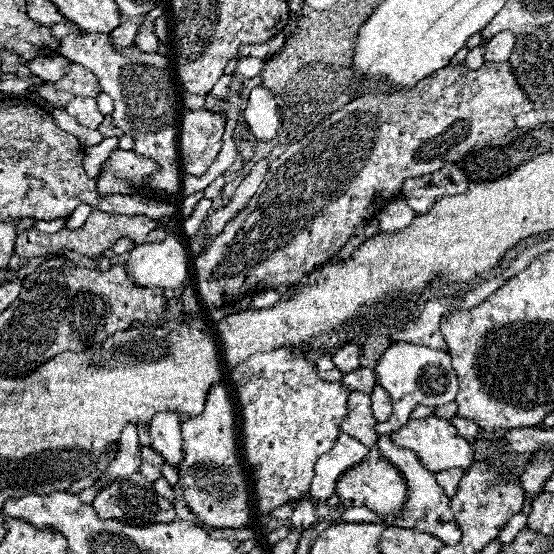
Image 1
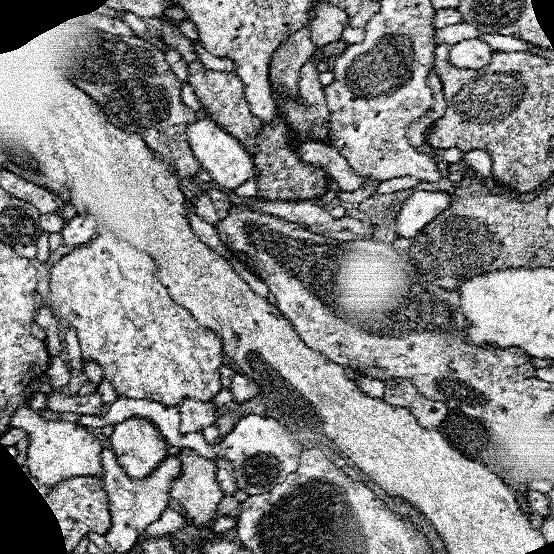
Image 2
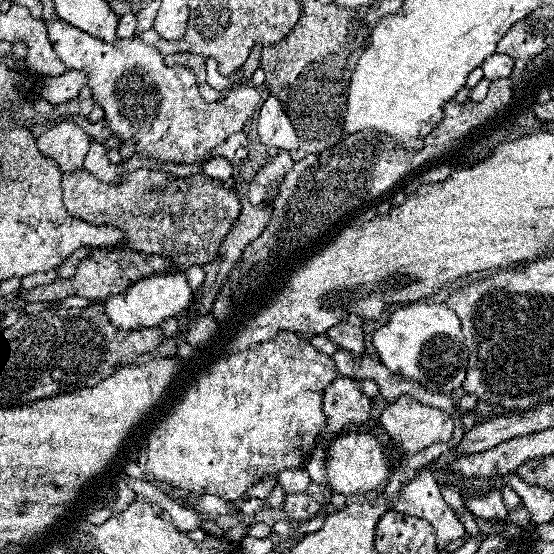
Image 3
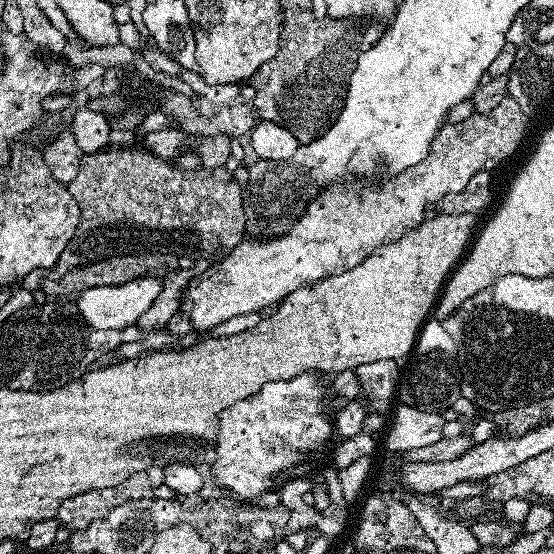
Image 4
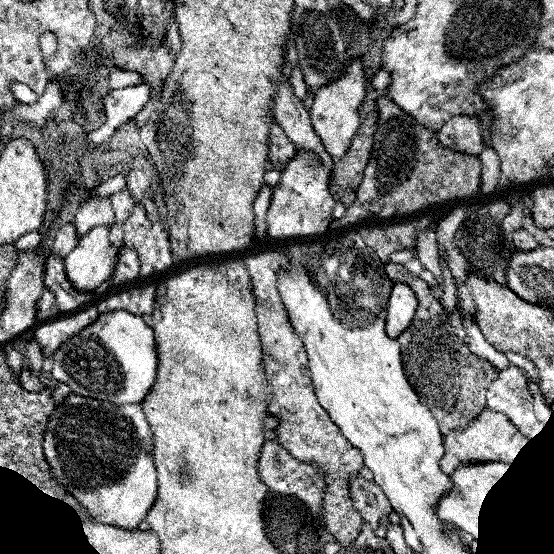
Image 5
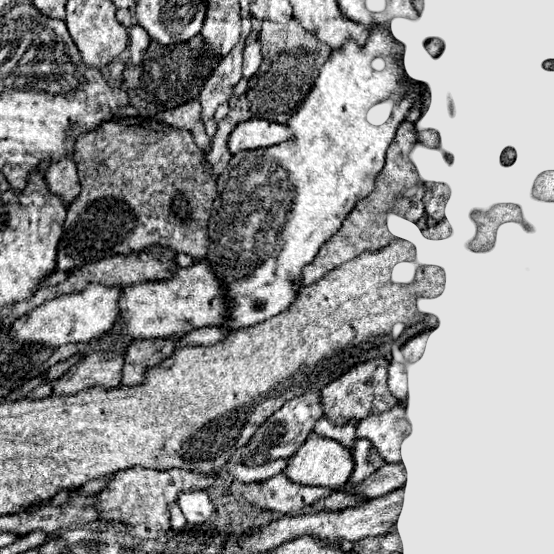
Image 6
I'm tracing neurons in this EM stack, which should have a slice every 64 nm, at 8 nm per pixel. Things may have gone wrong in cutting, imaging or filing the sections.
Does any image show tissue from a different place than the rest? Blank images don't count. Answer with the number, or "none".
none

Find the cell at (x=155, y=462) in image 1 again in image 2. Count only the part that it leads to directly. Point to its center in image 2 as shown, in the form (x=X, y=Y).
(x=53, y=223)

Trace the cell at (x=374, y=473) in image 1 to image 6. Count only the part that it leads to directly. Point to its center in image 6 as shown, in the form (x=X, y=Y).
(x=319, y=462)

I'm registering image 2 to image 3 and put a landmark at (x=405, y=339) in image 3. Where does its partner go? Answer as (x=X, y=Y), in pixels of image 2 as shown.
(x=259, y=438)

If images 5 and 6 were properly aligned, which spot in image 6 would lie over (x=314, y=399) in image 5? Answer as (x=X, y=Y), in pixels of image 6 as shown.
(x=375, y=188)

